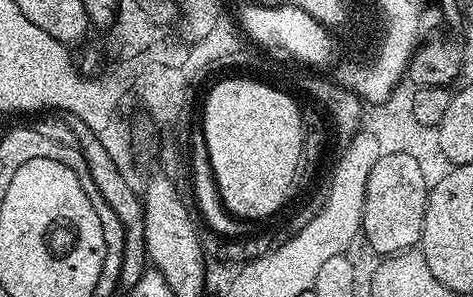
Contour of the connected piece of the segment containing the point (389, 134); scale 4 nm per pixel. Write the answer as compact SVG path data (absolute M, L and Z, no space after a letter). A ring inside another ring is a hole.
M407 78L402 79L386 101L368 109L367 124L373 137L376 138L376 145L379 146L381 155L391 152L409 153L417 157L419 170L423 173L424 181L429 187L433 187L447 178L447 174L450 173L454 165L443 153L443 148L437 139L436 128L424 128L415 122L416 89L416 85Z

